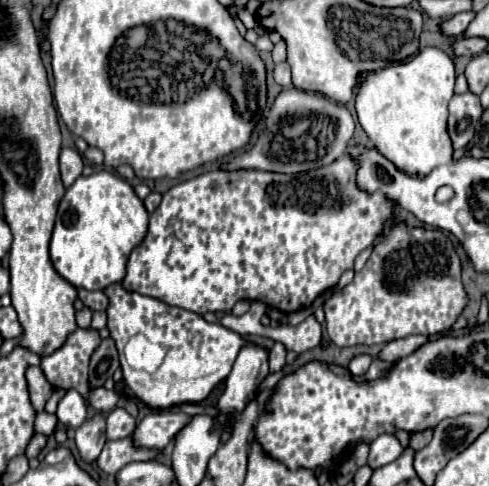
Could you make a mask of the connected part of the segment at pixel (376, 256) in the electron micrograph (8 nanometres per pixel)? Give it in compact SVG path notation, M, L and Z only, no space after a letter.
M393 226L383 244L375 244L373 254L363 270L355 272L355 280L343 290L333 294L325 310L325 326L333 344L387 344L411 334L437 334L449 328L467 304L467 296L461 284L461 262L449 240L441 230Z

